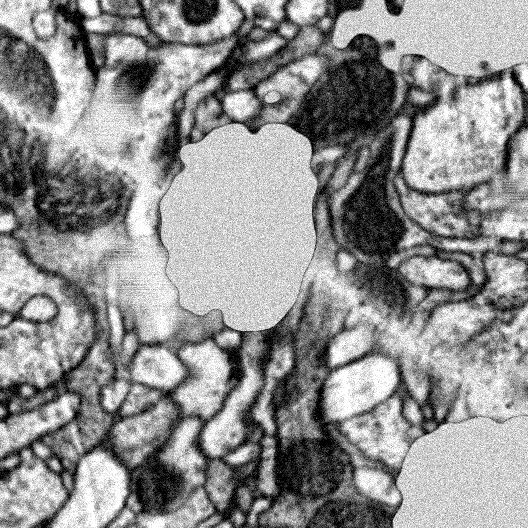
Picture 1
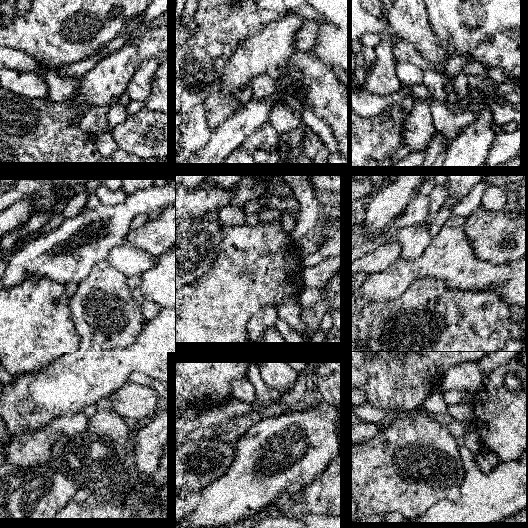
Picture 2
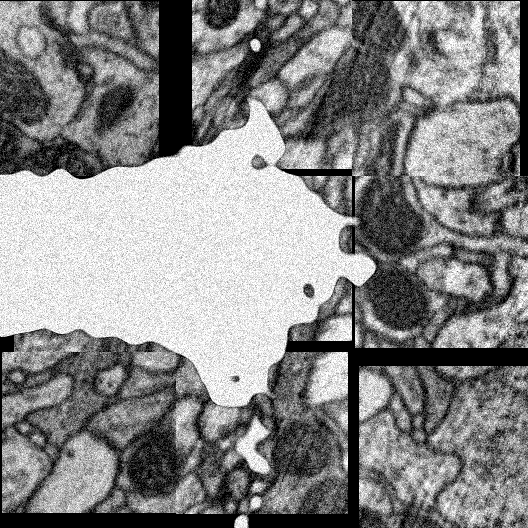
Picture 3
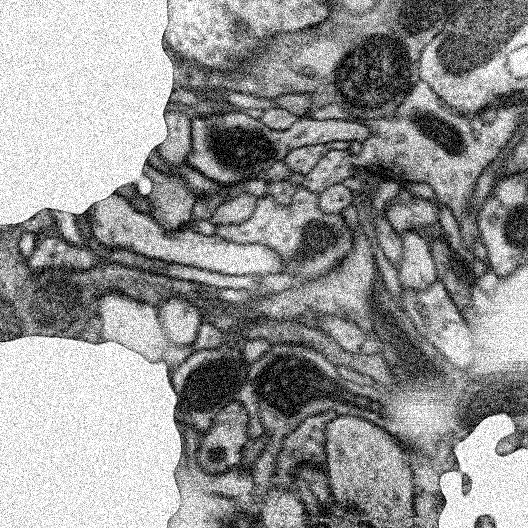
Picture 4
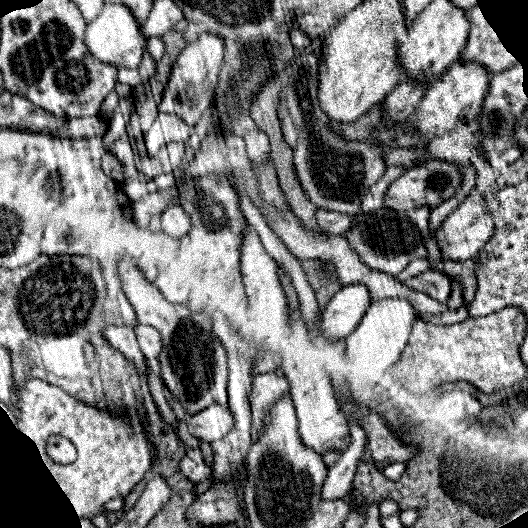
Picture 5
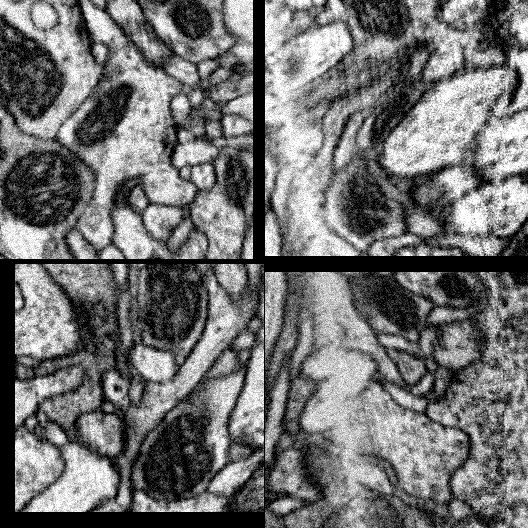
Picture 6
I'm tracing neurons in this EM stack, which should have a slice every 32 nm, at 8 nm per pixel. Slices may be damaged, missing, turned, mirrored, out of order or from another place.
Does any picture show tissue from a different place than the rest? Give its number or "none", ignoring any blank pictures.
2

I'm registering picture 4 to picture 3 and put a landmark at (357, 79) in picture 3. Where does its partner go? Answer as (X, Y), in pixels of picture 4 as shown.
(424, 383)

